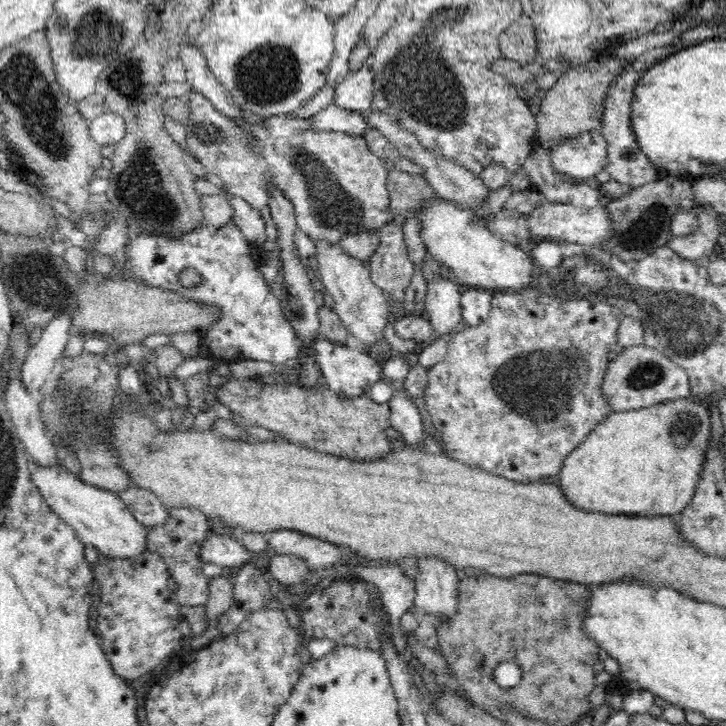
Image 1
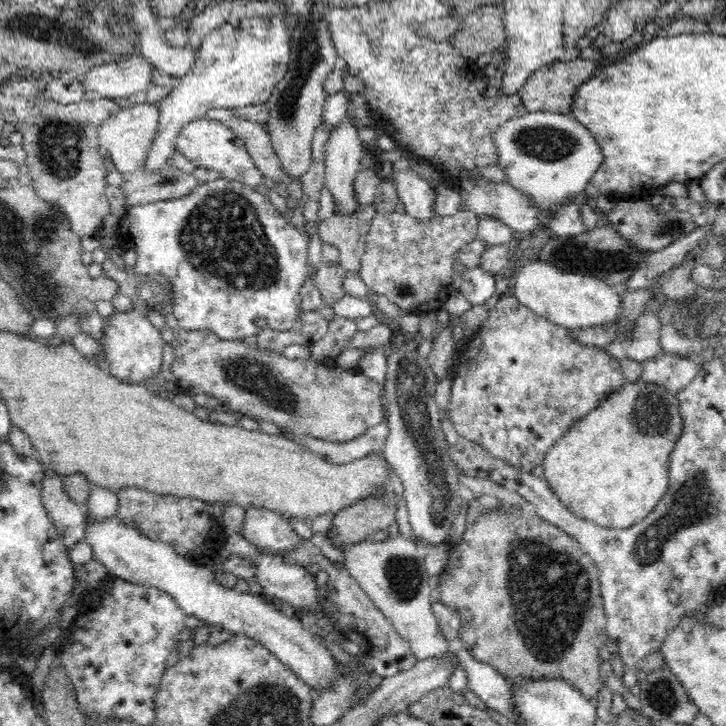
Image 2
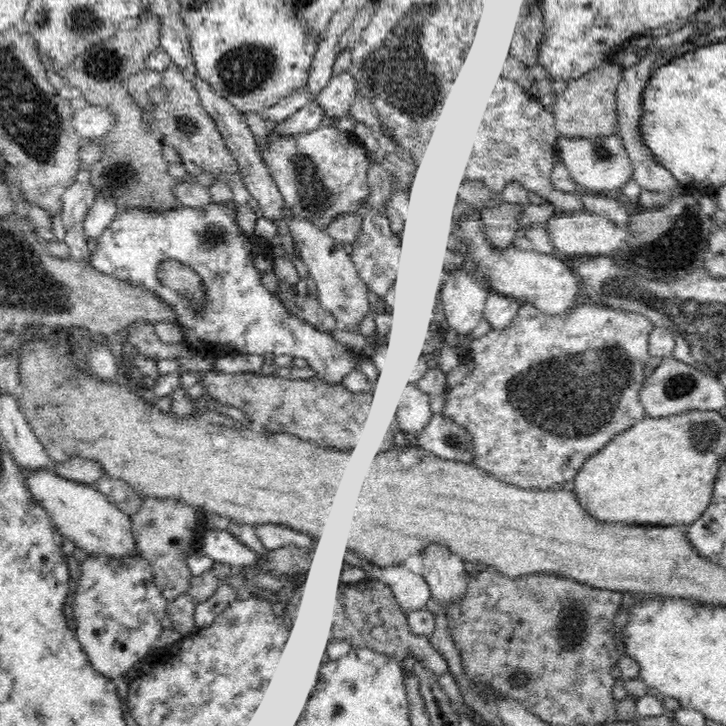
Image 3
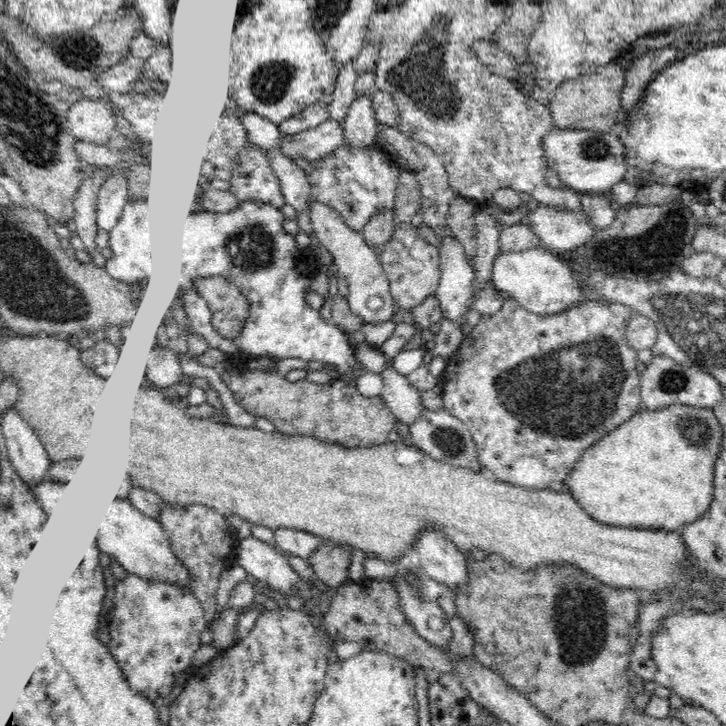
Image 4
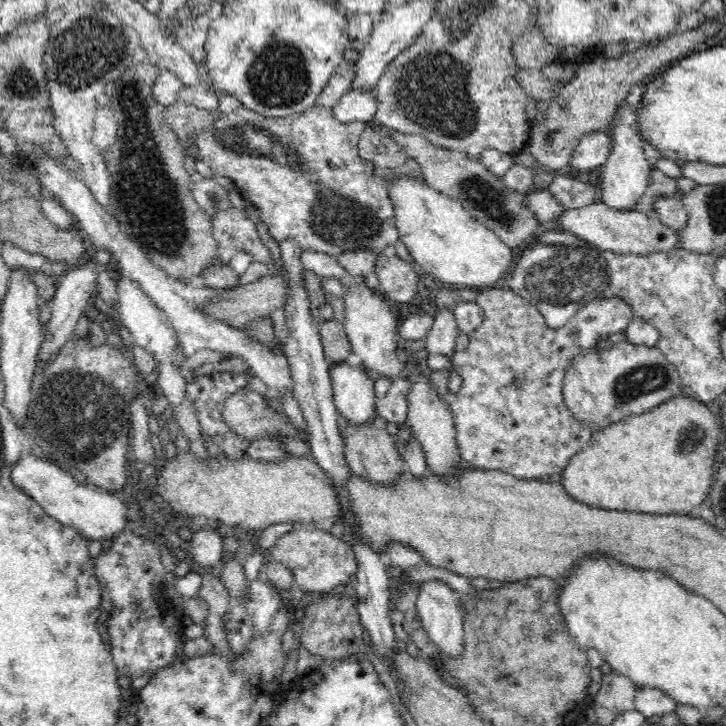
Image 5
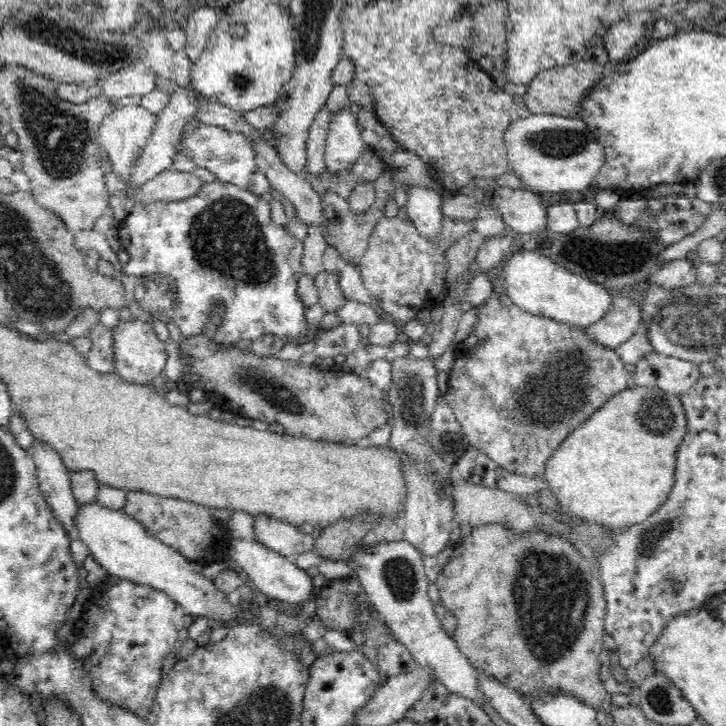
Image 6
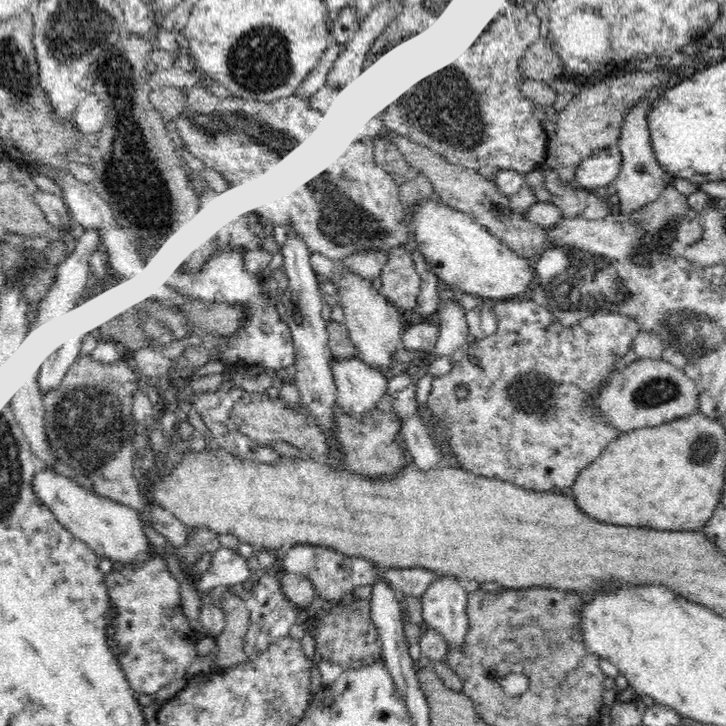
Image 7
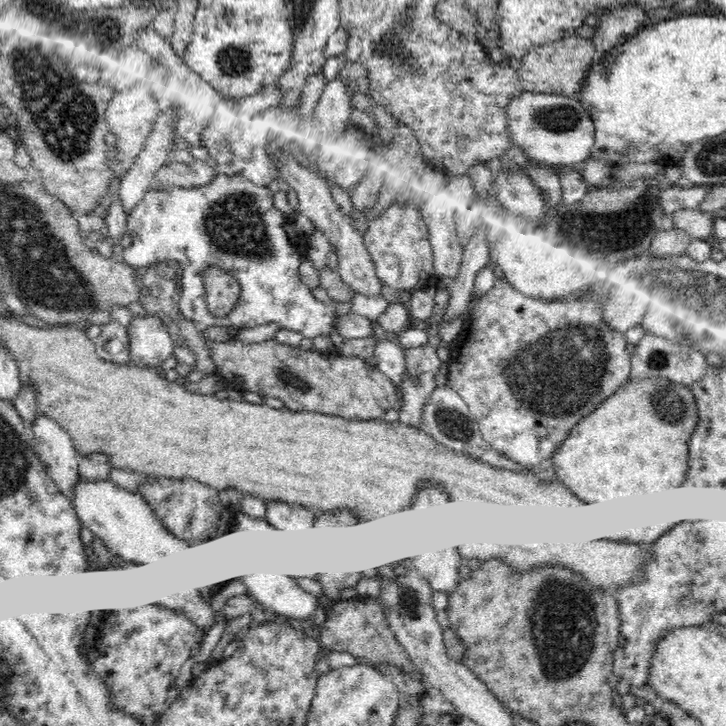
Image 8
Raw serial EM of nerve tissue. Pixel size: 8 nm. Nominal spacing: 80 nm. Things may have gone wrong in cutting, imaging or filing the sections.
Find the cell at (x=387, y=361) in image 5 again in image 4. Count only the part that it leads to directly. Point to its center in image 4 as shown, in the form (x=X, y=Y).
(x=361, y=265)

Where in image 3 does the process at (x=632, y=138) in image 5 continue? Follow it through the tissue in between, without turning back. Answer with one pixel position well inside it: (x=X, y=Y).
(x=648, y=173)

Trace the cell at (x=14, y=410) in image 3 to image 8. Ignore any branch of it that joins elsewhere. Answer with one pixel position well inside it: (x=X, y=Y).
(x=55, y=448)

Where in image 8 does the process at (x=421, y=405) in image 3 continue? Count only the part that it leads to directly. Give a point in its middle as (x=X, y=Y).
(x=393, y=359)

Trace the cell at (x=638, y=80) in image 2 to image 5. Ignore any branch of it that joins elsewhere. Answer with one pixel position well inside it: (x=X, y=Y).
(x=724, y=107)

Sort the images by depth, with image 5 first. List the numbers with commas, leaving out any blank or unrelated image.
5, 7, 1, 3, 4, 8, 6, 2

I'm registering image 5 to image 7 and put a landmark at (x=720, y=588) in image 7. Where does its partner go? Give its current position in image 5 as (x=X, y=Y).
(x=706, y=573)

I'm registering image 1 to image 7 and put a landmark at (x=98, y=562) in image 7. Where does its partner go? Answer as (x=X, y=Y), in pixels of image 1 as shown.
(x=86, y=549)

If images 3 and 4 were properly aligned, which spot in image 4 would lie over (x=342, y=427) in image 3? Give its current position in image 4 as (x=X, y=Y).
(x=355, y=431)

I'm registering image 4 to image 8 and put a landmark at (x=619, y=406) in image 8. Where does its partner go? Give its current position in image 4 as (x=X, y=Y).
(x=636, y=427)

